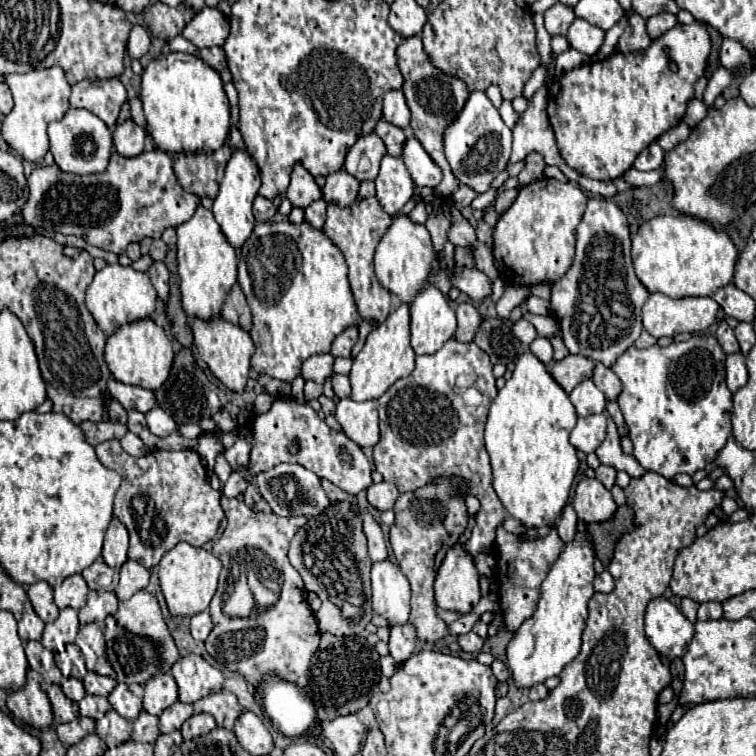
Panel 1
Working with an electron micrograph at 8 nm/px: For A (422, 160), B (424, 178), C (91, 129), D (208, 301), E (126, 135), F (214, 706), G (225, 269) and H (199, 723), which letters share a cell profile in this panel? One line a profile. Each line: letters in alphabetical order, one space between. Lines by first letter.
A B
C
D G
E
F
H

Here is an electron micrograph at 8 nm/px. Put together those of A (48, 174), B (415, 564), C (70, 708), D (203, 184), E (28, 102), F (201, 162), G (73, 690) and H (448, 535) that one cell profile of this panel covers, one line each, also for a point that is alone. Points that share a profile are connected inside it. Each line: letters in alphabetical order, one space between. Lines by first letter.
A
B H
C
D F
E
G

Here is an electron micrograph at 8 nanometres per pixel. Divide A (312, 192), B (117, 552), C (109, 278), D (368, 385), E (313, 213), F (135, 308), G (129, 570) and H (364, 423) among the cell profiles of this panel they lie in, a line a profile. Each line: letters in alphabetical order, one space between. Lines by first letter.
A
B
C F
D
E
G
H

